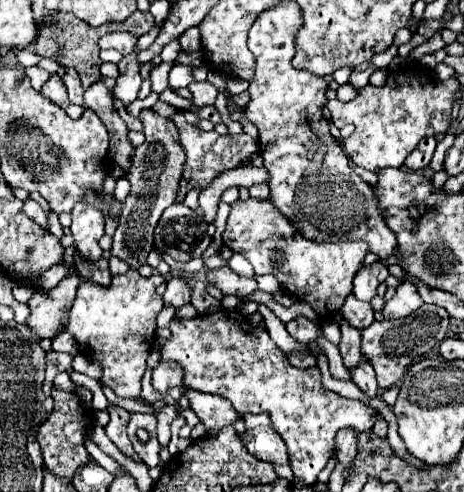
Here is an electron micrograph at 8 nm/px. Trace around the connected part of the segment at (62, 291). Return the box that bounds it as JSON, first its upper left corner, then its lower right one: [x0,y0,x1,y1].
[26,275,80,337]

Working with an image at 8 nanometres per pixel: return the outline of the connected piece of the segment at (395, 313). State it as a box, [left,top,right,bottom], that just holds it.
[382,281,422,319]

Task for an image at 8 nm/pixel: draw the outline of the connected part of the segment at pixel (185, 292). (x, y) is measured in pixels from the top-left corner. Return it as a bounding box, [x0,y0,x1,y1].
[162,277,190,309]

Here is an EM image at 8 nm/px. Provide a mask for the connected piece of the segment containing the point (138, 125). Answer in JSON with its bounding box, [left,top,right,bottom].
[114,99,142,131]

